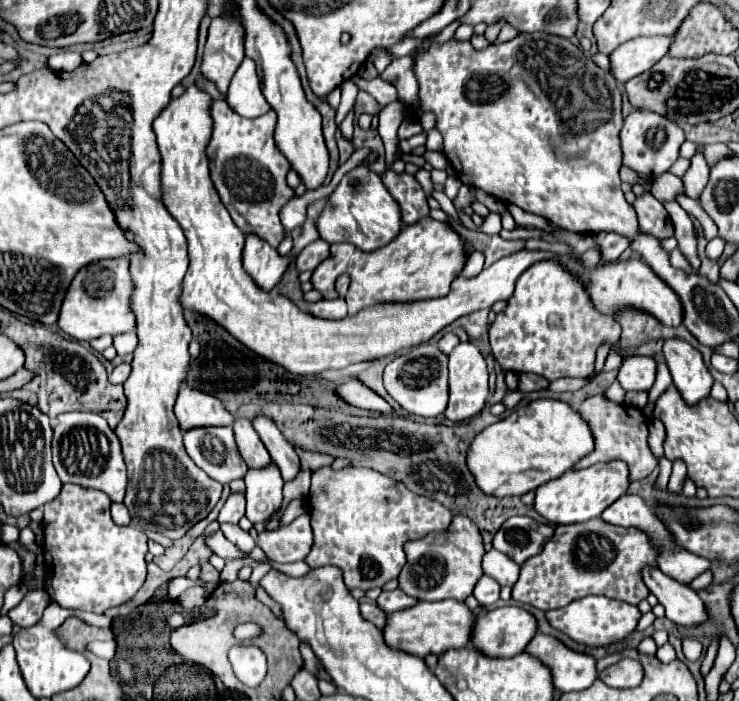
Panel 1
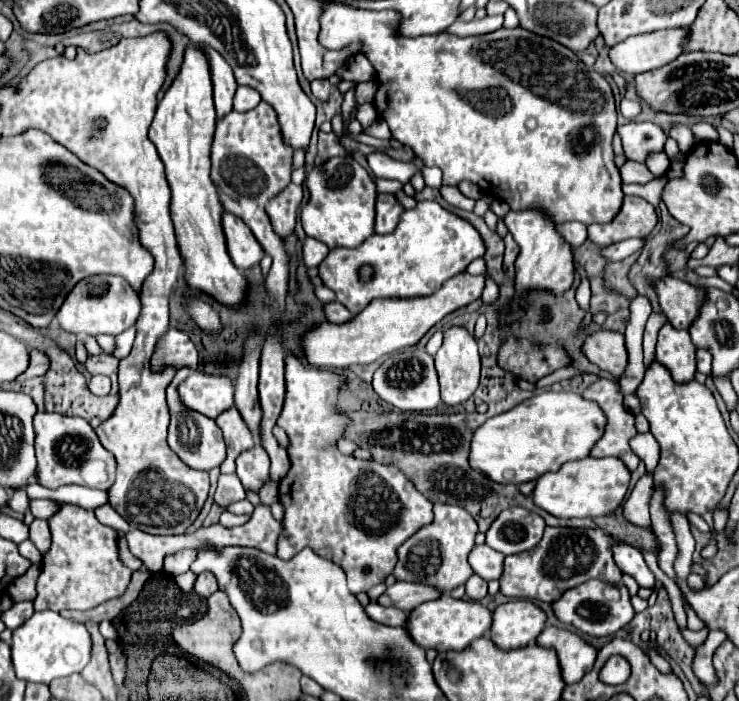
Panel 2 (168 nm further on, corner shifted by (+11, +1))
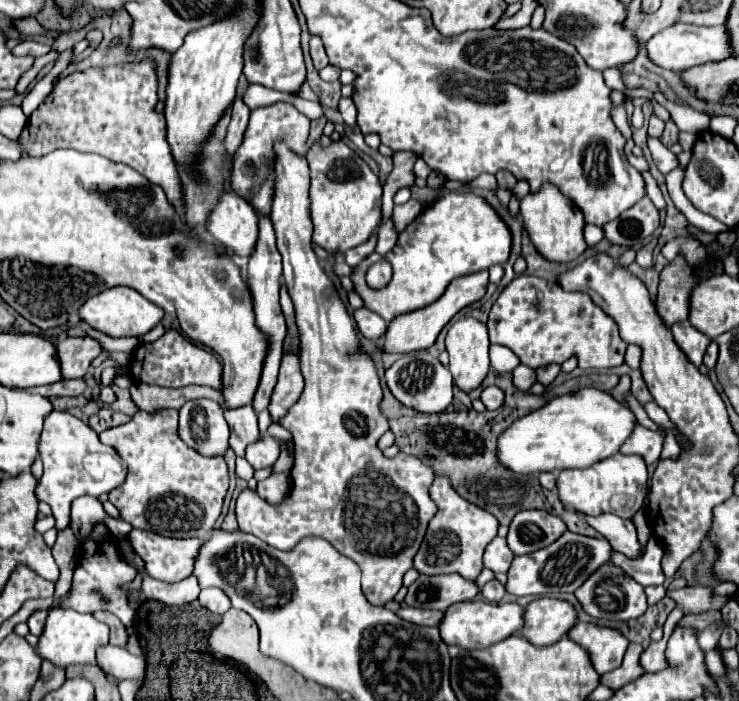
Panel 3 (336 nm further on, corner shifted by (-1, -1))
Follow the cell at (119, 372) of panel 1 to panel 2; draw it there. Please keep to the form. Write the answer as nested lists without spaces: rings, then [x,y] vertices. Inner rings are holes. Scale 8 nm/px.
[[[92,376],[92,380],[90,380],[90,390],[94,392],[94,394],[98,394],[98,396],[102,396],[102,394],[108,394],[110,392],[110,378],[108,376]]]

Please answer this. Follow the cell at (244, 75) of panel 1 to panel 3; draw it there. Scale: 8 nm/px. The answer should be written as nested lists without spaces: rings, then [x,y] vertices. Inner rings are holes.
[[[250,84],[242,96],[244,104],[254,110],[260,106],[268,106],[268,104],[276,104],[276,102],[290,102],[296,104],[298,96],[288,94],[288,92],[280,92],[280,90],[272,90],[272,88],[264,88],[260,84]]]

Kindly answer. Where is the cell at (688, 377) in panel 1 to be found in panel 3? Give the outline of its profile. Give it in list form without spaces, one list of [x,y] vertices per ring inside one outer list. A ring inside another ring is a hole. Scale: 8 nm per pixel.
[[[688,320],[684,322],[678,322],[672,326],[672,334],[674,334],[674,340],[676,344],[684,350],[684,354],[688,356],[688,360],[694,364],[694,366],[700,366],[702,364],[702,356],[704,356],[704,350],[710,342],[708,336],[704,336],[702,332],[698,332]]]

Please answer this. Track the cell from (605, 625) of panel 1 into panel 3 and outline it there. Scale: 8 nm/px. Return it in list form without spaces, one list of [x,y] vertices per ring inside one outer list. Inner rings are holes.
[[[614,564],[600,566],[600,570],[596,570],[574,594],[580,600],[580,604],[584,606],[584,610],[594,618],[630,620],[630,618],[642,616],[648,608],[644,588],[638,582],[634,582],[620,566],[614,566]]]

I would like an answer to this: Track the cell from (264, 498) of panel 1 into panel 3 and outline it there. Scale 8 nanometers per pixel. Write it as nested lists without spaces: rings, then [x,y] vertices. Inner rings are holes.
[[[272,436],[258,438],[254,444],[246,448],[246,460],[254,466],[254,470],[272,466],[278,460],[278,454],[280,454],[280,444]]]

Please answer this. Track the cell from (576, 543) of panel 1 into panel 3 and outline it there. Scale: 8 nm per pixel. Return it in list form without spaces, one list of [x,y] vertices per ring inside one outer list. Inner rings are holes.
[[[564,532],[556,542],[550,546],[536,550],[532,554],[516,556],[510,570],[508,570],[508,582],[506,592],[514,596],[544,596],[544,594],[566,594],[580,588],[586,578],[598,570],[602,564],[610,562],[612,548],[608,546],[608,540],[604,538],[588,538],[574,532]]]

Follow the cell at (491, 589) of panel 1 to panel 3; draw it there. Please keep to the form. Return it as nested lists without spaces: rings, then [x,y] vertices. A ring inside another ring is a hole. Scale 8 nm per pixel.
[[[494,578],[494,580],[490,580],[484,588],[482,588],[482,596],[488,600],[488,602],[500,602],[502,600],[502,596],[504,596],[504,586]]]

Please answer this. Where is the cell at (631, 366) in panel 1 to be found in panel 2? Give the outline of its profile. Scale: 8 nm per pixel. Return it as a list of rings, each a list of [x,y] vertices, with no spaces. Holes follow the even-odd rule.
[[[600,330],[584,342],[584,354],[600,366],[602,370],[610,372],[614,378],[620,378],[628,366],[628,350],[624,336],[618,332]]]

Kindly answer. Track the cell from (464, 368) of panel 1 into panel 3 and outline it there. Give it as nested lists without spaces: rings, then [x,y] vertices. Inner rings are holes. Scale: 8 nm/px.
[[[476,318],[456,320],[446,334],[446,352],[450,354],[448,370],[460,390],[470,392],[482,384],[490,372],[488,328]]]

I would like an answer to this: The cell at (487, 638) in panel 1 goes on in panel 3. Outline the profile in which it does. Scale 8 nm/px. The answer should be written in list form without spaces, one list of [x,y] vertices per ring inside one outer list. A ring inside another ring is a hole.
[[[536,598],[526,606],[522,636],[536,646],[558,642],[578,622],[574,606],[558,598]]]

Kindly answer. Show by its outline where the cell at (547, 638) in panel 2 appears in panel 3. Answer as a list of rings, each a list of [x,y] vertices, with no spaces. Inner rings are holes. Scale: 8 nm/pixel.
[[[578,622],[568,632],[568,638],[572,638],[584,650],[588,650],[590,660],[598,674],[618,668],[622,664],[624,652],[630,644],[622,632],[608,628],[608,626],[588,624],[588,622]]]

